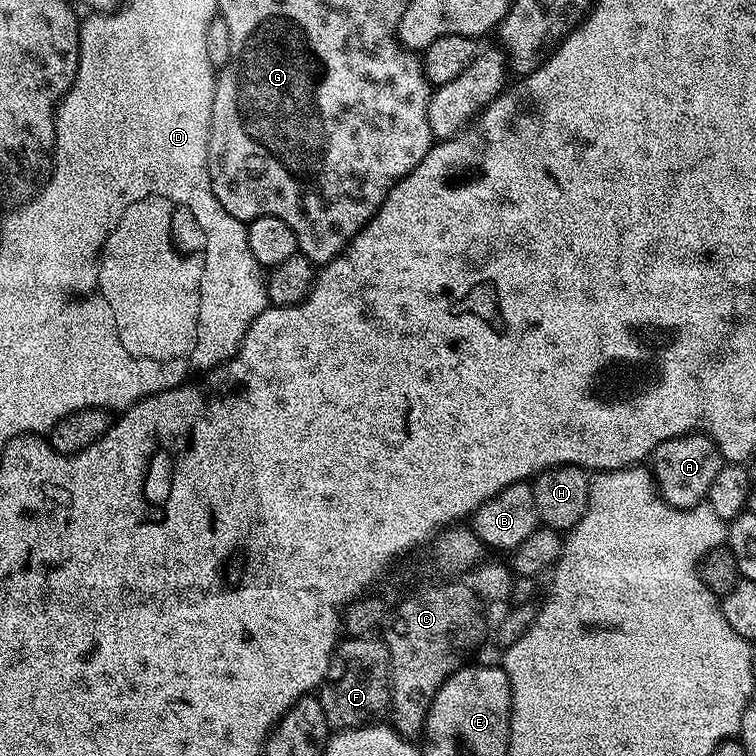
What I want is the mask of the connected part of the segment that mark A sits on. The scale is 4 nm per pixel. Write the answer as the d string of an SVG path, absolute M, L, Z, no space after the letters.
M689 432L686 436L670 438L654 449L650 457L650 471L664 503L672 508L693 508L707 501L710 485L714 483L714 478L718 478L718 470L722 470L725 463L720 455L720 447L711 438L698 432Z

